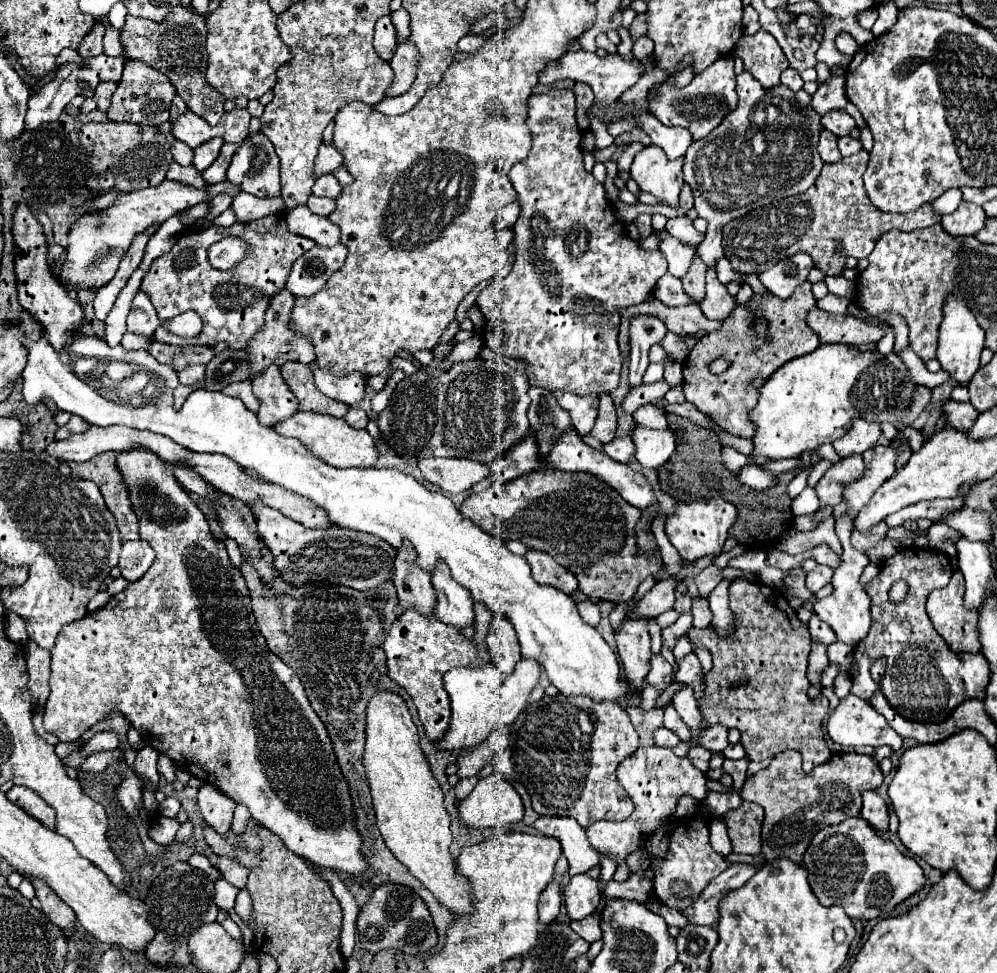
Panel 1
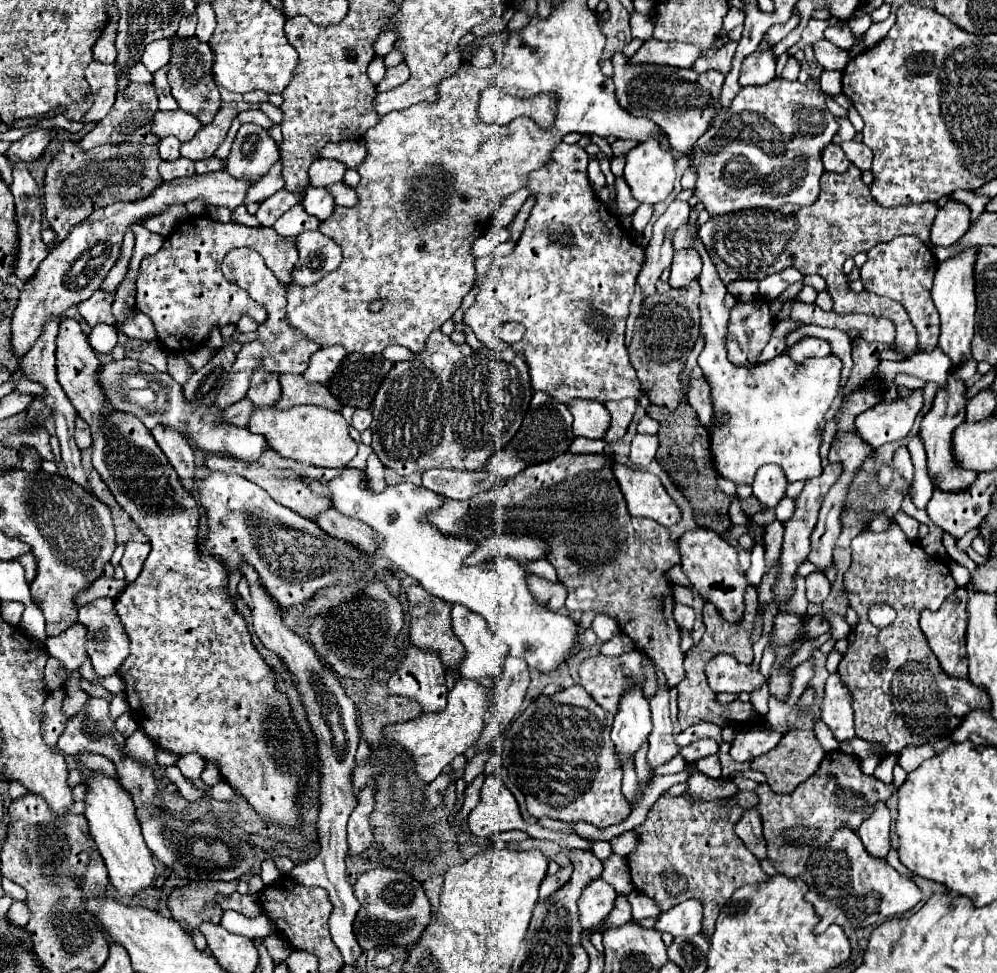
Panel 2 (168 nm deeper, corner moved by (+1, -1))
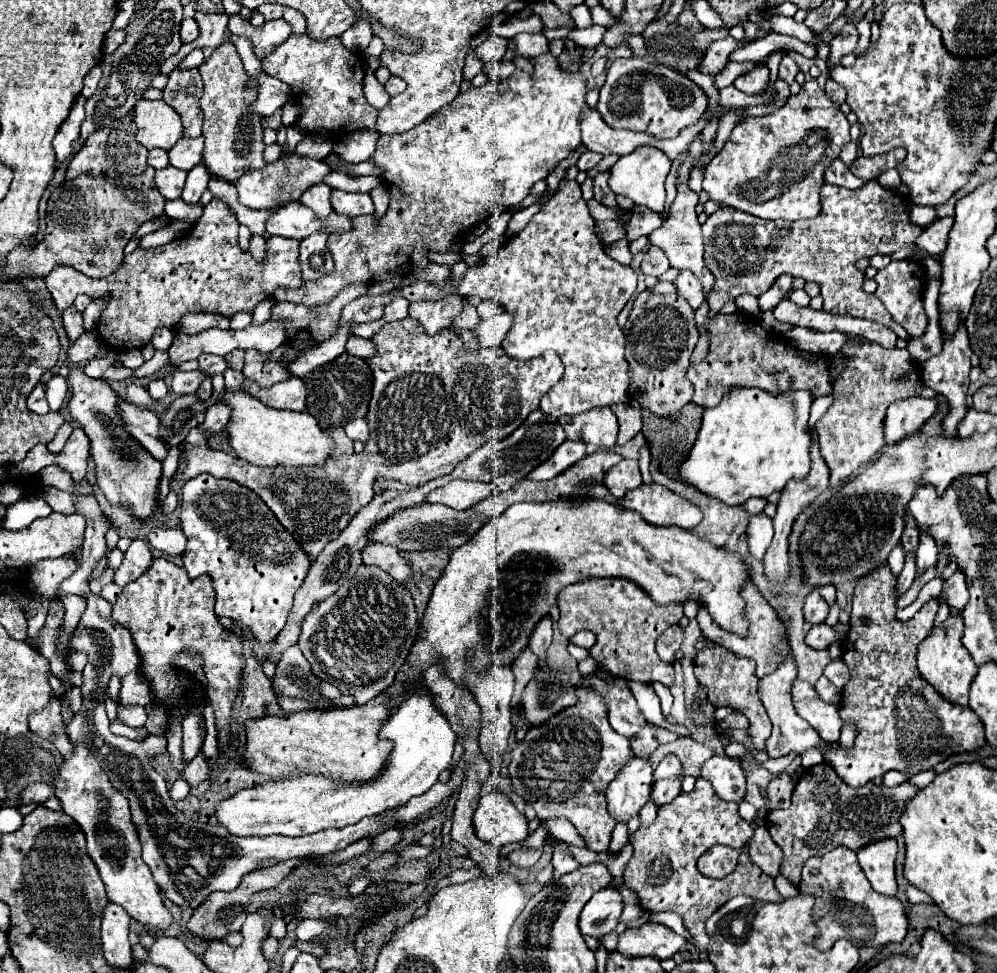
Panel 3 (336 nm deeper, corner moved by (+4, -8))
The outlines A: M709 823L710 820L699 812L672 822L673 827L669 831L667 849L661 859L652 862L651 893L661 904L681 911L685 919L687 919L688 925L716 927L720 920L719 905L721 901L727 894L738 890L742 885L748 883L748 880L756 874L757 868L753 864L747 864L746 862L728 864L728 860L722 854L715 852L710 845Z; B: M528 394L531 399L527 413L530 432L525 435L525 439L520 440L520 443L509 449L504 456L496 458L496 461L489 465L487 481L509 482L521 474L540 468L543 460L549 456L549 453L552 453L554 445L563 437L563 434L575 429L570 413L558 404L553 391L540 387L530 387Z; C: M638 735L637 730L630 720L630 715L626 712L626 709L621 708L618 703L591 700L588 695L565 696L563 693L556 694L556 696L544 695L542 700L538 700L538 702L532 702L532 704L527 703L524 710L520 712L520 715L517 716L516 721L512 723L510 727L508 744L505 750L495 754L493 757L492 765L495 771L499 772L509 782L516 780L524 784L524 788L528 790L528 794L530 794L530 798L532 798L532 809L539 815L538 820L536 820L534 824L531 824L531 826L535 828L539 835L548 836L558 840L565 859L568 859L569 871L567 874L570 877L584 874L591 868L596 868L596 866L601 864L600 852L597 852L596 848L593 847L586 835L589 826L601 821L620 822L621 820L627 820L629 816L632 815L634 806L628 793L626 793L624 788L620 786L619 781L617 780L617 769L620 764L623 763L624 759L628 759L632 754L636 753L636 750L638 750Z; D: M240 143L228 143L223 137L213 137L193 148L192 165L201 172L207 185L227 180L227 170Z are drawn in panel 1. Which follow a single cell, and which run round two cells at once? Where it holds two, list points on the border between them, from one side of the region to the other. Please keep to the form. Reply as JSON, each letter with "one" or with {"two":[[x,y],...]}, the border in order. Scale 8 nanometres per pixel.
{"A":{"two":[[730,865],[718,873],[691,904],[680,910]]},"B":{"two":[[531,432],[536,443],[536,456],[541,462]]},"C":{"two":[[539,816],[567,816],[575,819],[586,829]]},"D":{"two":[[224,140],[213,162],[201,173]]}}

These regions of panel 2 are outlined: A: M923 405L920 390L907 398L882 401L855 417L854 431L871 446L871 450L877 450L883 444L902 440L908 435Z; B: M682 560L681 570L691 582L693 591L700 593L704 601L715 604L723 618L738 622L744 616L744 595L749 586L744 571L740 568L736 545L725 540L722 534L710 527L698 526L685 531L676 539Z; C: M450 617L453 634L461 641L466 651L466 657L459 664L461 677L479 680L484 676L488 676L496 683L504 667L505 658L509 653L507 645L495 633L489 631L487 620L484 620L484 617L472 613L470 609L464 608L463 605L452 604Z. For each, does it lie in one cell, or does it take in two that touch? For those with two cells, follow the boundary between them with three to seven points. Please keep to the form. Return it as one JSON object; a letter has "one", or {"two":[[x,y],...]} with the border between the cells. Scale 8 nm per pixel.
{"A":"one","B":"one","C":"one"}

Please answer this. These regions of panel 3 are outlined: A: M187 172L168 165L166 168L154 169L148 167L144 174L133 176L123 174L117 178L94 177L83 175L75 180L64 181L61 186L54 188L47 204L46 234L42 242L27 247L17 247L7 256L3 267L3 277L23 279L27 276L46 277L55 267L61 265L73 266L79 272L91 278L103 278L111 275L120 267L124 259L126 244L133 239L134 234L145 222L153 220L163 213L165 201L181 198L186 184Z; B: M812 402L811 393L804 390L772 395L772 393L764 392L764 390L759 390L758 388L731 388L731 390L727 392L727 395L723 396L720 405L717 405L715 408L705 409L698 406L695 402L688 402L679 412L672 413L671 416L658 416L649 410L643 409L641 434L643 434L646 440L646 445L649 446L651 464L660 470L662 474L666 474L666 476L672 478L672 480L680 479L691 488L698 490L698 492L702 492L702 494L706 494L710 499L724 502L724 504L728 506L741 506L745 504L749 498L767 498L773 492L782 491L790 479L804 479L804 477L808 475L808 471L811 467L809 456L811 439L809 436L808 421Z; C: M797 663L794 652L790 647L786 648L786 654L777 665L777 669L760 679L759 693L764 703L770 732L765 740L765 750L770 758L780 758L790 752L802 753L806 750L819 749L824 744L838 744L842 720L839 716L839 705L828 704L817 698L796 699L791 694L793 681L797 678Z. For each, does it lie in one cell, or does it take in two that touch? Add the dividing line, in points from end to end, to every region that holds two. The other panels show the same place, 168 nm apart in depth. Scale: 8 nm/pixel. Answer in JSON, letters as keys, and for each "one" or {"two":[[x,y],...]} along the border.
{"A":{"two":[[155,169],[154,184],[159,194],[165,200]]},"B":{"two":[[705,409],[701,416],[695,441],[686,458],[679,466],[678,475],[680,478]]},"C":{"two":[[793,697],[791,702],[795,711],[824,743]]}}

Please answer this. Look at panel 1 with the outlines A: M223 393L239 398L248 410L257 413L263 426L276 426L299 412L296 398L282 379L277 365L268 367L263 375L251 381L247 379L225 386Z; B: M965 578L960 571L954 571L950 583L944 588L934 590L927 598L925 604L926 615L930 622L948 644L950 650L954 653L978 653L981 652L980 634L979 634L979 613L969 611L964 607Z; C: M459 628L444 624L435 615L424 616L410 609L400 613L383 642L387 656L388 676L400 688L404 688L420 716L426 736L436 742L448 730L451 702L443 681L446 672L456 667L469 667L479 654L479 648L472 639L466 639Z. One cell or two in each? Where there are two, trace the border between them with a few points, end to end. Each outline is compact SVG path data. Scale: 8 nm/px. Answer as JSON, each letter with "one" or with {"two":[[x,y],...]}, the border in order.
{"A":{"two":[[251,381],[252,392],[258,402],[257,412]]},"B":"one","C":"one"}

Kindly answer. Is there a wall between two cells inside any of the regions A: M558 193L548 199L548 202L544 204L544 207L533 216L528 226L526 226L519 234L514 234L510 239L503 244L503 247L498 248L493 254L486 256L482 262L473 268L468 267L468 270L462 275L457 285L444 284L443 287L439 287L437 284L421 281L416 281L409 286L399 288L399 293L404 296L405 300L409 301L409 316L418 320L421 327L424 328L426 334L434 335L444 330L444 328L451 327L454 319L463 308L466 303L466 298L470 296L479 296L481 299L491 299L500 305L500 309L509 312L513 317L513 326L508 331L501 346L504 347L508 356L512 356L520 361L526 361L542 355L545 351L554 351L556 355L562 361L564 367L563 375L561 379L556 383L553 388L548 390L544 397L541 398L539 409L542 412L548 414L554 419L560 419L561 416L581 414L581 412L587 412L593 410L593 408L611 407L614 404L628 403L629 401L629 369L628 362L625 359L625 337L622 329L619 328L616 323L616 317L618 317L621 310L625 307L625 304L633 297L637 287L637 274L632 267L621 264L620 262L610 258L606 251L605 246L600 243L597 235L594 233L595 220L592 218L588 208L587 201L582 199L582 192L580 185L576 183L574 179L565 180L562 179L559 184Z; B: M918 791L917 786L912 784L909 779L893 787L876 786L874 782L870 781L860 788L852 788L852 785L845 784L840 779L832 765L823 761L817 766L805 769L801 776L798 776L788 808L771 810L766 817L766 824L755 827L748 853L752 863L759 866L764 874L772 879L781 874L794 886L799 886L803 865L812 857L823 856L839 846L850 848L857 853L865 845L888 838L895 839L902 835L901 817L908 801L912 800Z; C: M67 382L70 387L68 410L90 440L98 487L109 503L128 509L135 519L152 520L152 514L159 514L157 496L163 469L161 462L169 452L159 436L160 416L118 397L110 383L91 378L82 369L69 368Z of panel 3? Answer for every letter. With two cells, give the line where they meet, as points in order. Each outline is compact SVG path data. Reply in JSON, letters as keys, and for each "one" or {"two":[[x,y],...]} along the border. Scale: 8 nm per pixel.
{"A":{"two":[[465,299],[459,294],[445,294],[439,300],[421,300],[409,303]]},"B":{"two":[[765,824],[771,839],[782,853],[779,865],[780,873]]},"C":{"two":[[117,396],[116,404],[123,427],[160,463]]}}

